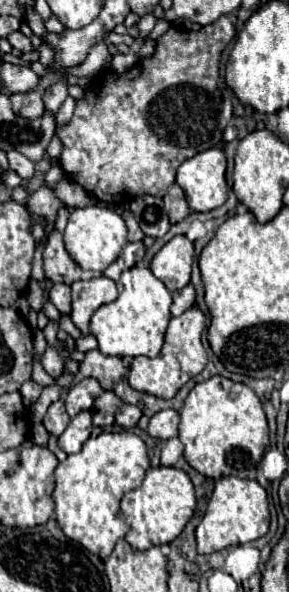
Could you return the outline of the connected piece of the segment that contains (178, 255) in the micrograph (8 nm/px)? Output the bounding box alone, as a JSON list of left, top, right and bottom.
[150,235,192,291]

